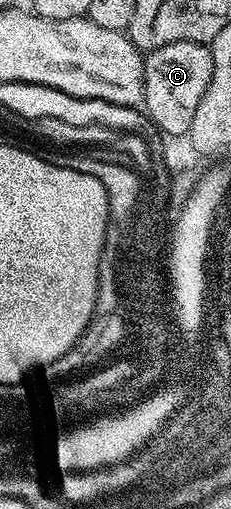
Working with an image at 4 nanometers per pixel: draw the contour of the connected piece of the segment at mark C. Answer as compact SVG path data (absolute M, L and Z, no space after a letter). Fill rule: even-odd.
M186 41L169 43L169 47L157 47L143 58L143 105L146 115L163 134L177 136L191 132L193 115L201 104L201 95L205 95L209 87L209 79L213 79L213 55L207 45Z

